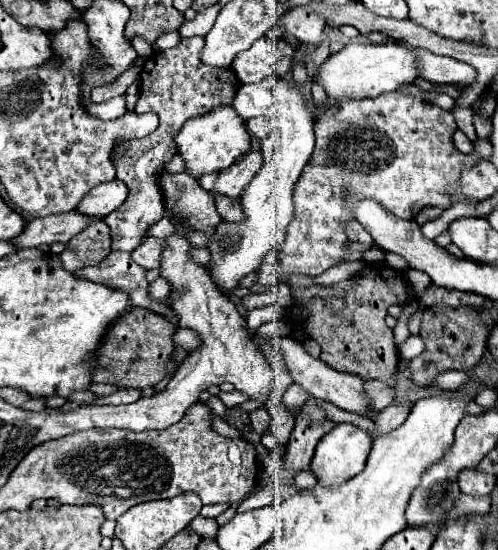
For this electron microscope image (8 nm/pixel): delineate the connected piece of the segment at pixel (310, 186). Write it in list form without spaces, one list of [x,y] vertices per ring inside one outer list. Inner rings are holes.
[[[389,92],[389,94],[379,94],[377,98],[365,98],[365,100],[347,100],[339,106],[329,106],[325,110],[319,112],[317,120],[315,120],[315,150],[313,150],[313,156],[309,160],[309,164],[305,166],[299,182],[295,184],[295,192],[293,192],[293,200],[295,200],[295,216],[293,220],[289,222],[287,226],[287,236],[285,236],[285,242],[281,248],[269,252],[263,260],[263,264],[259,266],[257,270],[257,282],[251,286],[253,292],[265,292],[267,288],[271,288],[275,282],[277,282],[277,274],[309,274],[309,276],[319,276],[323,274],[327,268],[339,264],[341,260],[345,260],[347,256],[347,236],[345,236],[345,230],[343,230],[343,224],[347,220],[351,220],[349,216],[349,210],[347,210],[347,202],[349,198],[353,196],[363,196],[363,198],[373,198],[377,200],[379,204],[383,204],[391,214],[395,214],[397,218],[403,218],[403,220],[413,220],[421,208],[425,206],[441,206],[443,210],[451,208],[453,206],[453,196],[457,196],[457,180],[461,176],[461,168],[465,168],[465,164],[477,164],[477,160],[481,160],[481,156],[477,156],[477,152],[469,152],[469,154],[461,154],[455,146],[453,146],[453,140],[451,140],[451,134],[457,130],[455,126],[455,120],[453,120],[453,114],[435,106],[435,104],[425,104],[421,102],[421,98],[415,98],[411,94],[401,94],[401,92]]]

